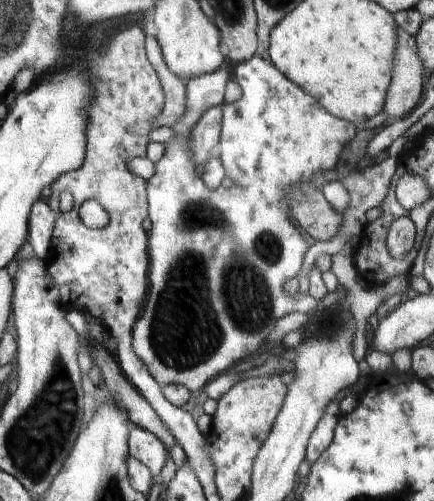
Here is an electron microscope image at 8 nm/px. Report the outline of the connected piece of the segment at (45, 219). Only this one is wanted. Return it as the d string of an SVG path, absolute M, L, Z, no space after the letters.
M42 198L32 210L32 233L30 243L37 256L47 260L50 256L53 238L57 228L57 214L49 206L49 201Z

